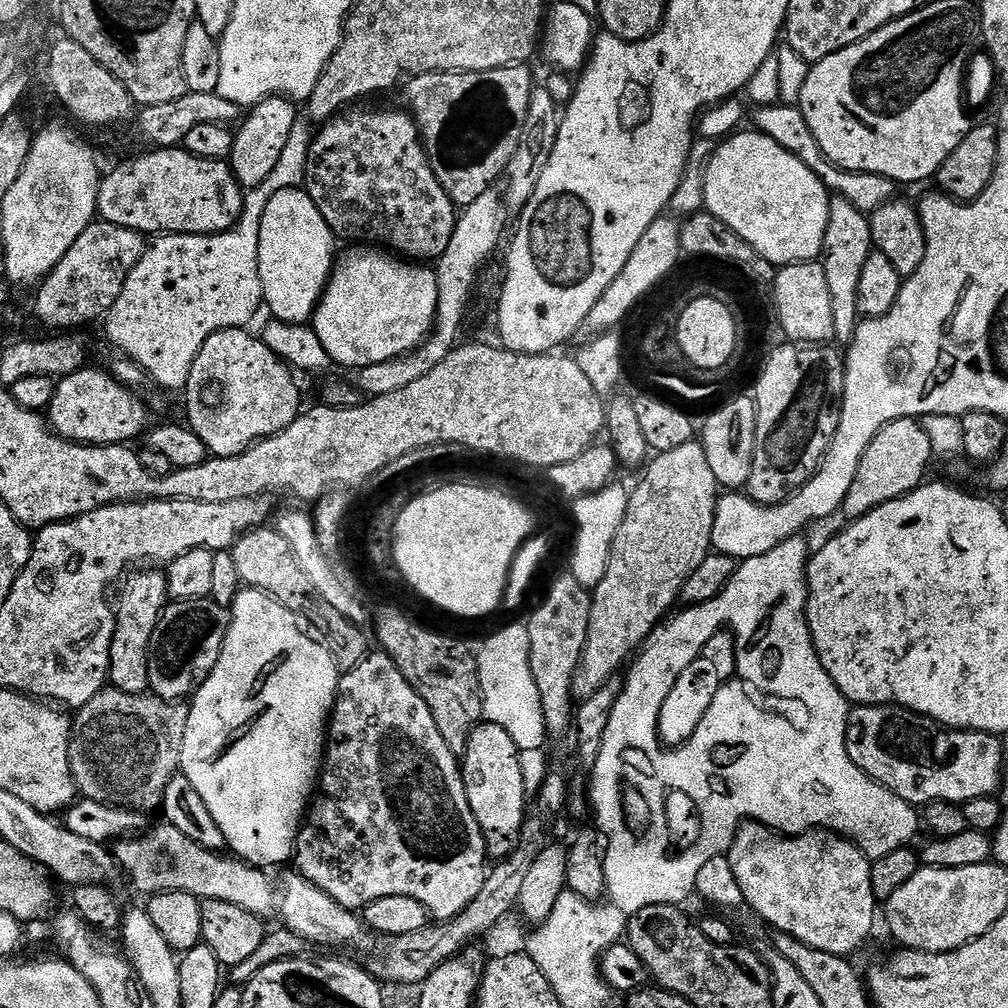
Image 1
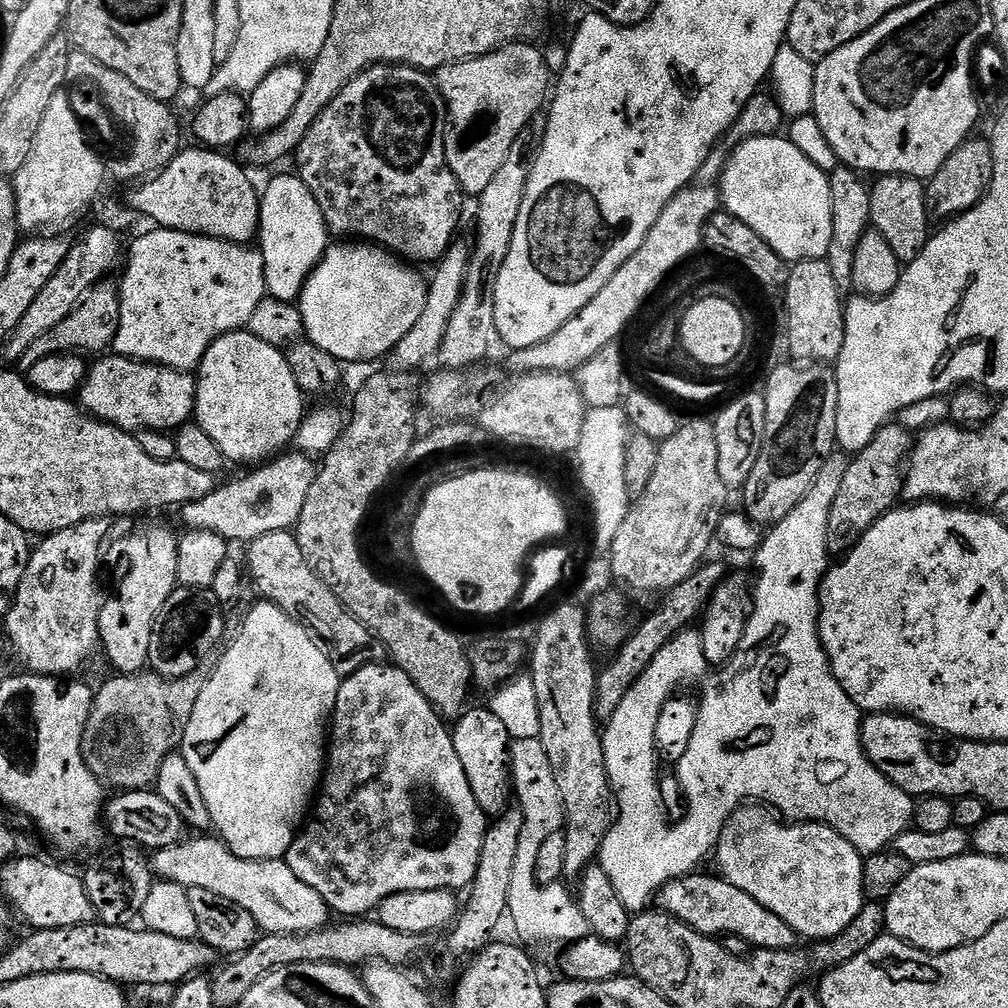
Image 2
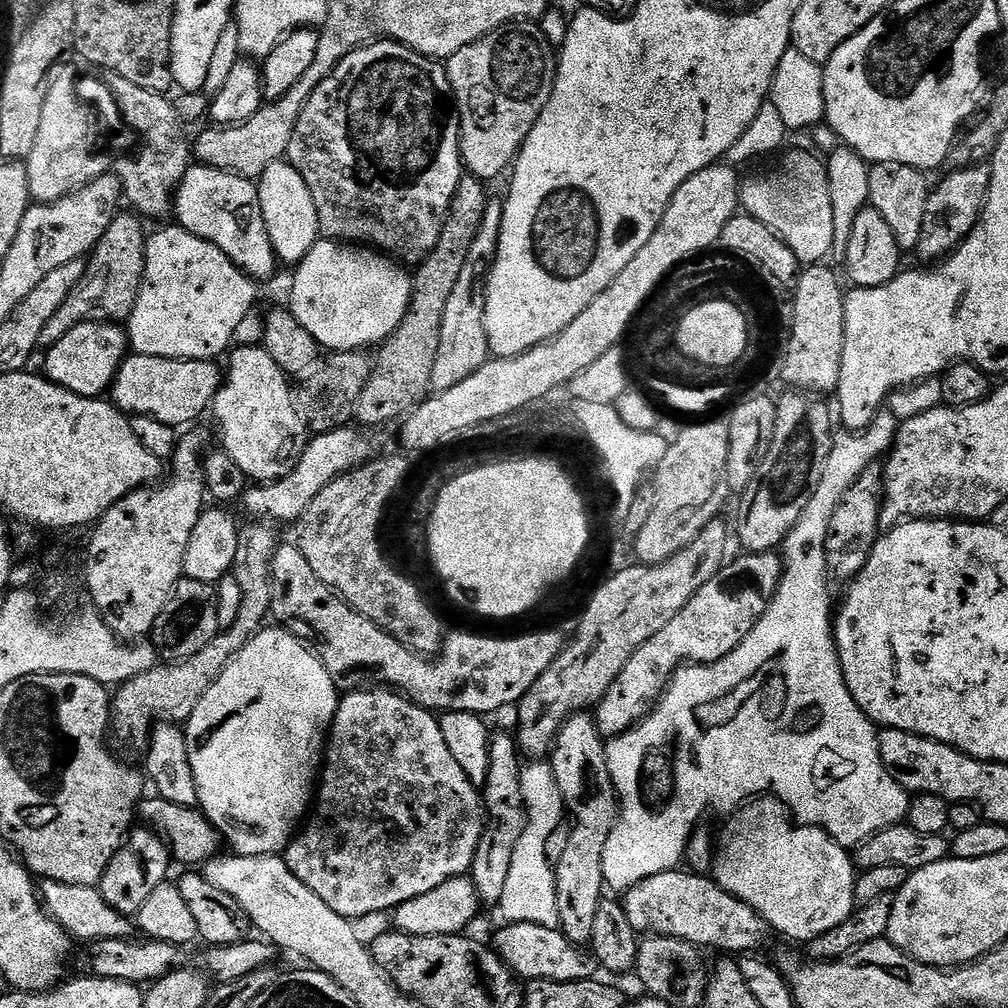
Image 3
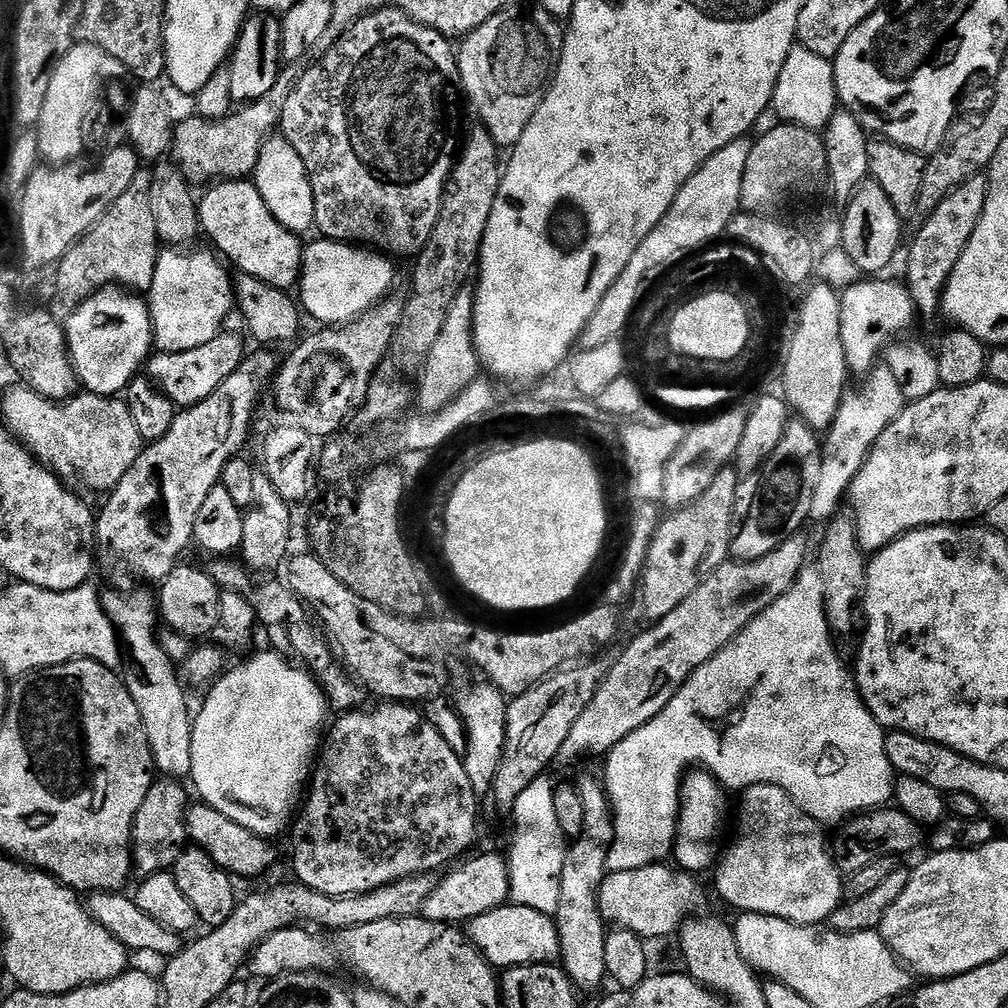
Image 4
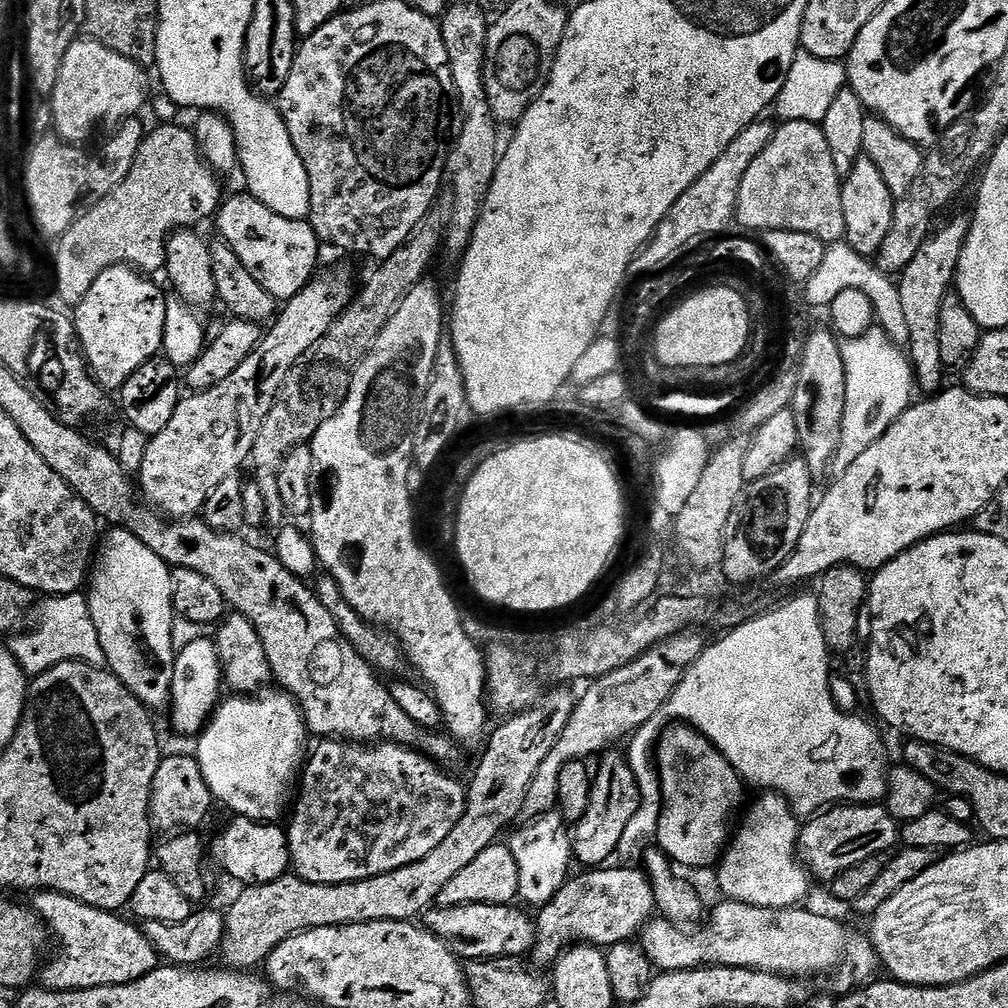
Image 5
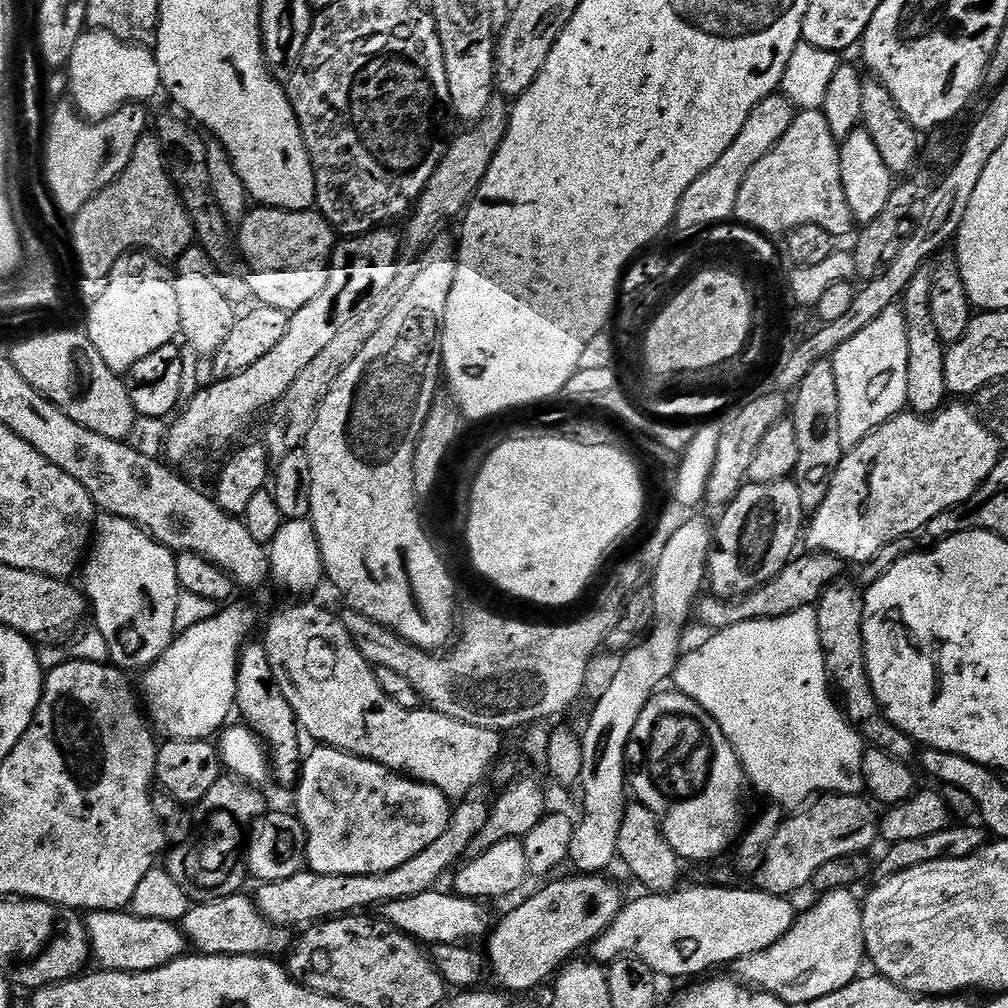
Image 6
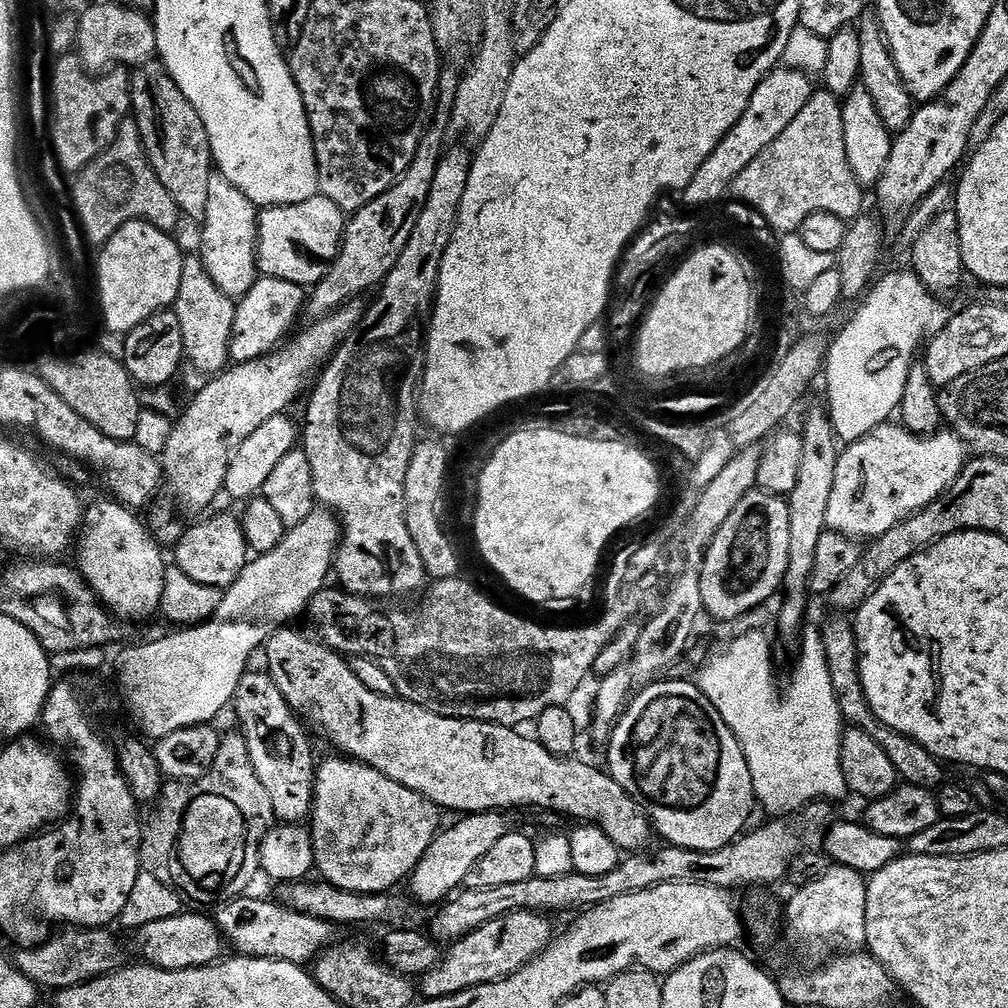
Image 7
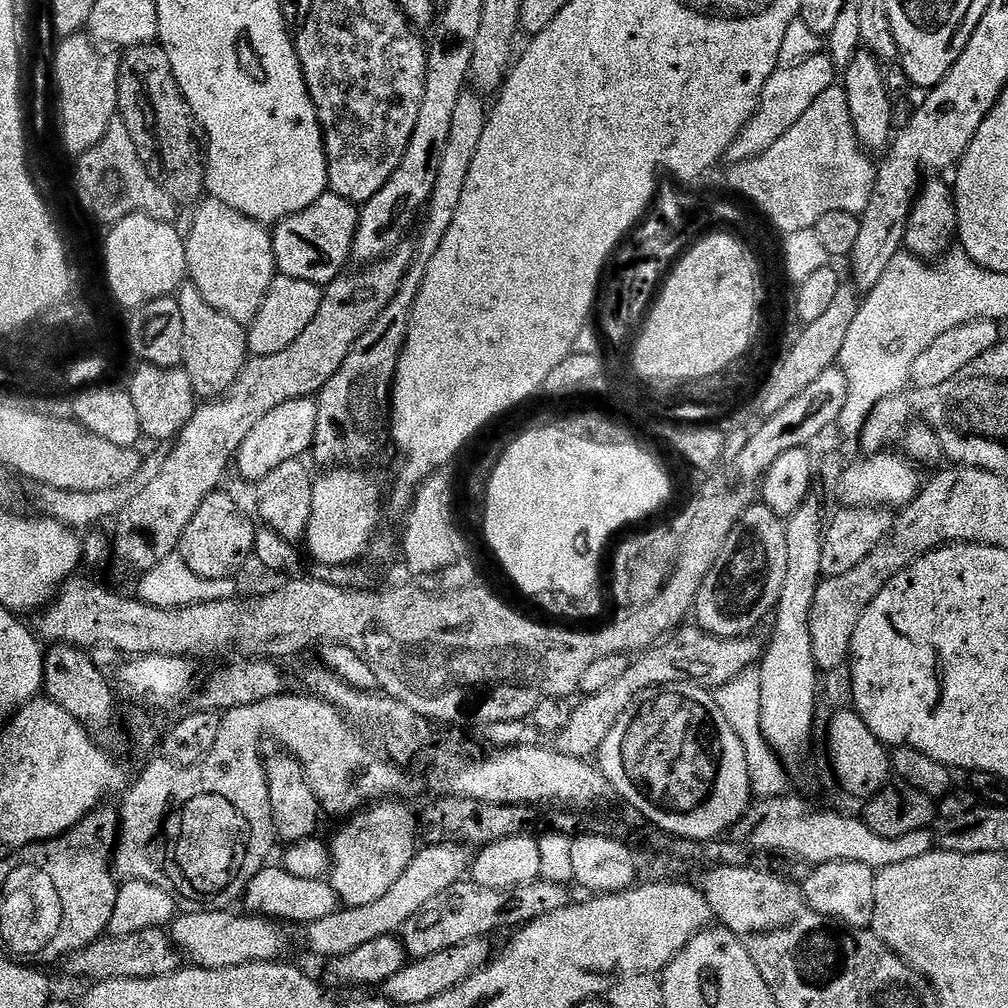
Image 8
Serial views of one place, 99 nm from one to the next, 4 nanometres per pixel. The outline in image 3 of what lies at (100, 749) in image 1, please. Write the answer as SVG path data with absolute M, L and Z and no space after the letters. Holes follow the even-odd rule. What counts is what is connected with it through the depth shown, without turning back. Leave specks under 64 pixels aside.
M258 522L248 528L243 527L238 538L238 554L234 554L231 575L242 586L242 606L238 606L238 618L234 626L223 629L216 635L210 646L198 650L194 658L179 662L161 662L154 670L138 674L132 680L115 689L112 701L111 731L124 744L132 748L147 749L152 729L158 722L183 725L194 714L194 706L202 702L206 690L218 682L222 670L243 648L265 627L272 611L272 559L278 547L275 532L269 523Z

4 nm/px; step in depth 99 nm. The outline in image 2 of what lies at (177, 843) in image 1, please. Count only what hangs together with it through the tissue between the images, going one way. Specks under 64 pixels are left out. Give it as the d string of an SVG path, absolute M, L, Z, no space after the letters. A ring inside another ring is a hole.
M188 838L169 848L159 849L150 860L153 873L159 879L169 880L183 888L211 890L213 894L222 894L222 898L230 898L230 902L242 906L242 910L250 910L256 919L256 927L265 933L317 932L329 923L327 902L310 886L306 886L306 882L302 882L294 870L290 870L287 859L247 860L235 856L219 838L196 839L200 840Z

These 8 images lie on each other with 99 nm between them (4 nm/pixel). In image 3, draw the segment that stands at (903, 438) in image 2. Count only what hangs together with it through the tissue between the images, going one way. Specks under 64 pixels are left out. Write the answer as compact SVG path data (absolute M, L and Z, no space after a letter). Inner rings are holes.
M870 466L846 490L838 510L834 510L834 518L830 522L830 530L826 534L826 554L828 555L828 571L845 582L855 580L856 575L866 566L881 535L880 509L884 495L884 473L879 467Z

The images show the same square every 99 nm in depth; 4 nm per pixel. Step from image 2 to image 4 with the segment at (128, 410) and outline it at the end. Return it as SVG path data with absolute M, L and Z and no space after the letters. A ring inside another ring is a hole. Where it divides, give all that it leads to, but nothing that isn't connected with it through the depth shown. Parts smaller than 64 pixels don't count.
M221 331L219 336L208 342L206 346L200 346L198 350L157 351L146 365L146 376L148 372L149 378L153 380L149 381L177 409L193 408L195 404L200 404L203 400L210 398L214 394L214 390L218 390L226 382L226 378L230 378L230 374L234 374L240 369L241 362L246 358L243 342L228 331Z

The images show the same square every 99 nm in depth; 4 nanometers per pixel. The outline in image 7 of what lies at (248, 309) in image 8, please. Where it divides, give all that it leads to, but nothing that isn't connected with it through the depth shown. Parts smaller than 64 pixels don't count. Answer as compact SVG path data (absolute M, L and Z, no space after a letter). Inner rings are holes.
M219 174L210 178L210 198L206 201L206 214L202 221L204 233L200 240L204 245L198 249L210 278L214 278L214 286L233 298L243 298L255 286L258 279L256 267L256 235L258 234L258 208L242 190L238 190L229 180Z

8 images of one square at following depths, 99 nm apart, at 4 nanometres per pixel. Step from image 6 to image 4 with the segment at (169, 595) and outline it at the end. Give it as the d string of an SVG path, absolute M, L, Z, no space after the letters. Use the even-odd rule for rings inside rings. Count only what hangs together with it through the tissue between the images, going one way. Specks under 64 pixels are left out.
M107 596L102 600L104 613L112 620L116 628L116 635L120 639L122 653L122 679L128 687L130 698L142 714L142 726L146 730L146 738L150 742L152 763L155 771L161 777L171 778L177 782L183 781L192 775L192 721L193 713L188 713L188 704L184 701L185 687L180 683L178 668L175 663L163 652L163 646L155 632L158 625L158 616L154 611L154 604L148 600L131 600L128 596Z

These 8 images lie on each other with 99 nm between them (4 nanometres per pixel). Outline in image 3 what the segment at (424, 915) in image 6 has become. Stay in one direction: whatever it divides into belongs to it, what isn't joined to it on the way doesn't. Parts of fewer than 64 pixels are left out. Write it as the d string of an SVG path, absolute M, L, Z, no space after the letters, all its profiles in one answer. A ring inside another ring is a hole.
M511 922L503 926L505 928L496 936L494 951L521 981L574 982L575 980L591 980L597 975L596 957L591 951L581 950L577 945L571 944L562 931L546 926Z

